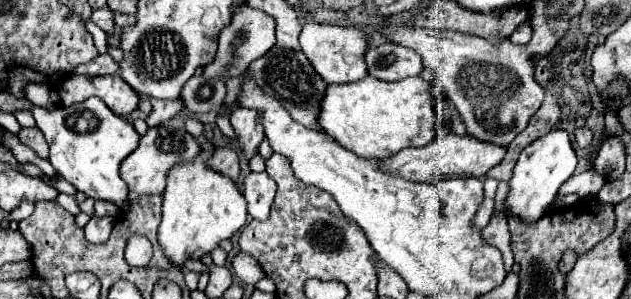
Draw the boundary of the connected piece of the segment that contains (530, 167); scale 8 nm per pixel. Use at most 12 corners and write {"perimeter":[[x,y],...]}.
{"perimeter":[[566,129],[518,157],[506,215],[540,219],[576,169]]}

